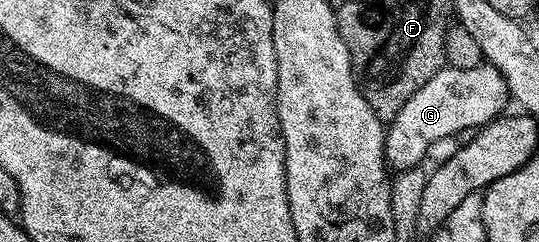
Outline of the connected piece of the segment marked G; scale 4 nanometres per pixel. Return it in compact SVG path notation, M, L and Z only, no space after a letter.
M481 63L468 69L439 69L386 126L384 147L388 166L395 171L422 166L429 147L437 139L456 138L465 128L481 129L507 109L507 101L509 105L509 90L497 67Z

